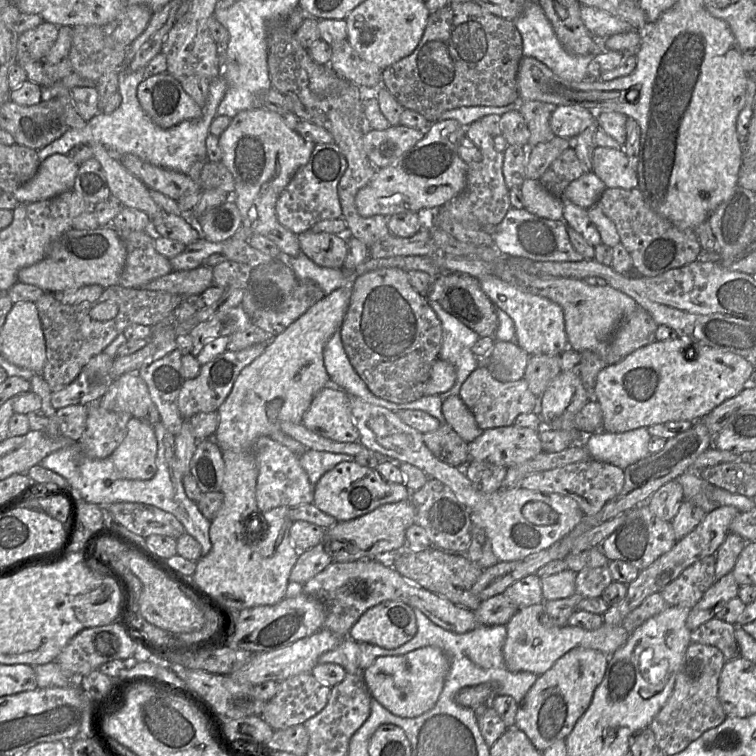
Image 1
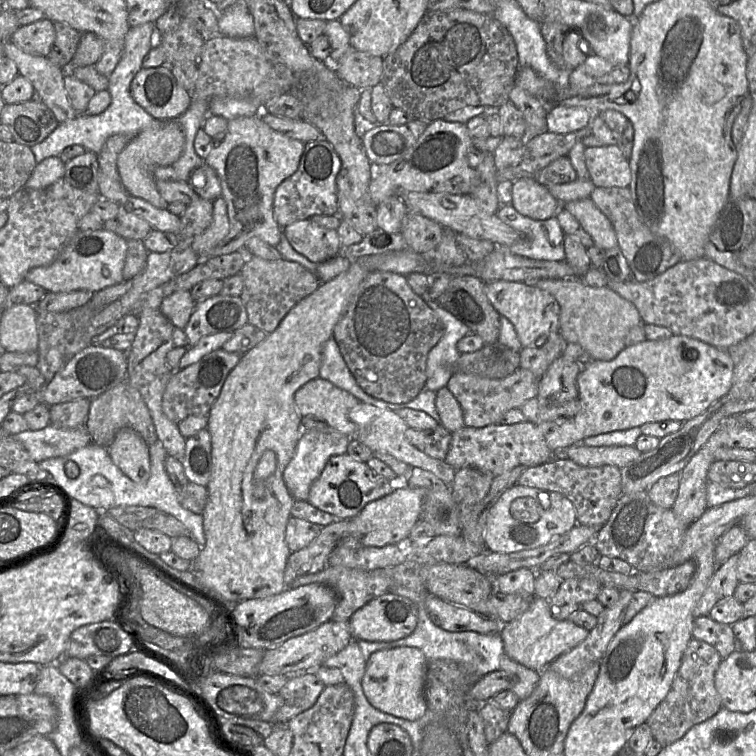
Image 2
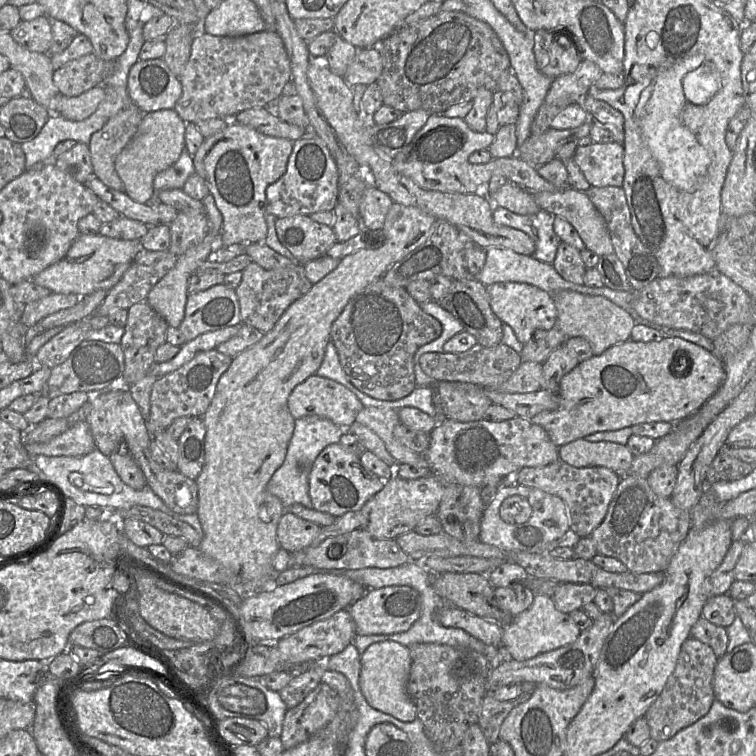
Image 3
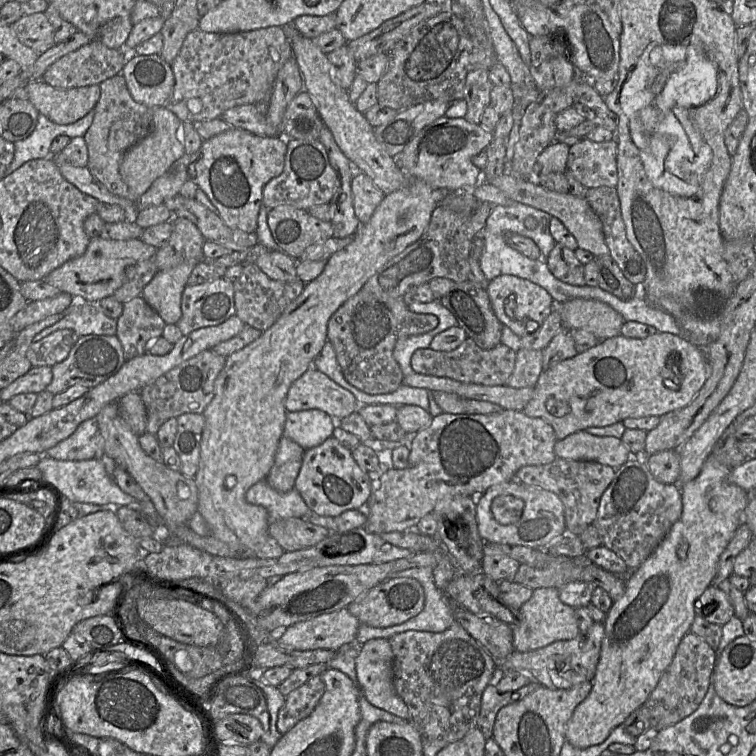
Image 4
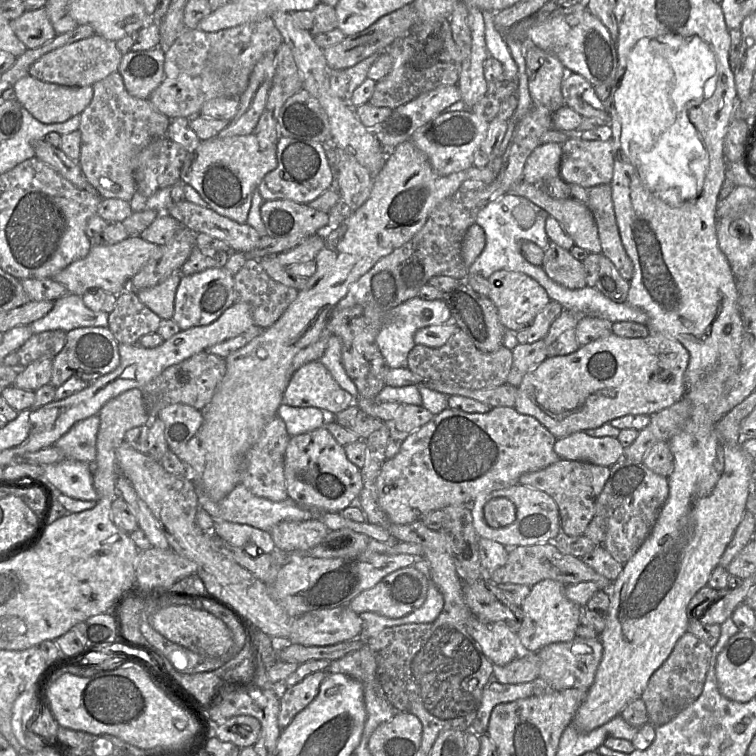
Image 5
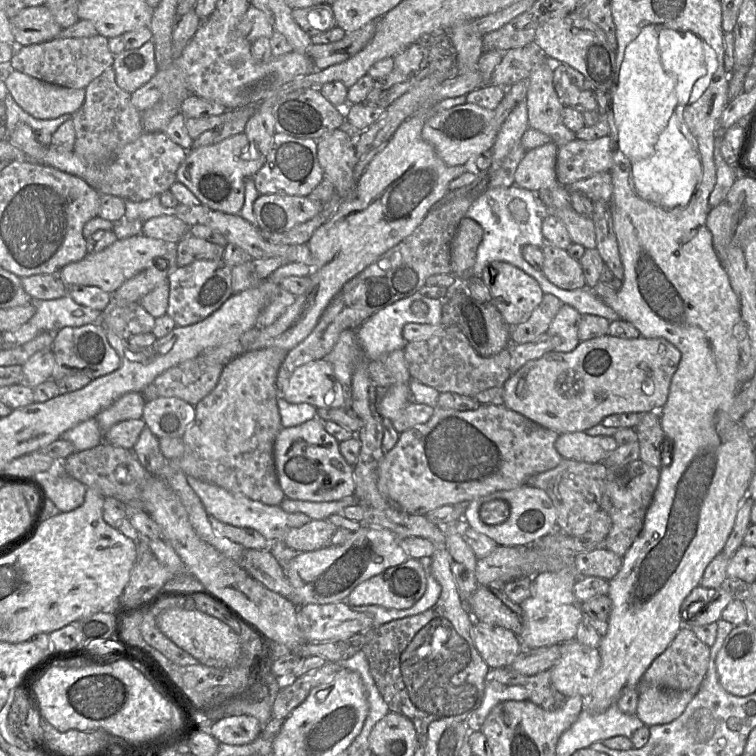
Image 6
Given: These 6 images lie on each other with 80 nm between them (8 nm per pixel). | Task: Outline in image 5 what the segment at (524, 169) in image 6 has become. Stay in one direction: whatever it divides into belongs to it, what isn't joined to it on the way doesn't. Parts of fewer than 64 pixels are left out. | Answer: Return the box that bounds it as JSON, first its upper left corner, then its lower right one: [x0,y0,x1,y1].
[523,143,562,185]

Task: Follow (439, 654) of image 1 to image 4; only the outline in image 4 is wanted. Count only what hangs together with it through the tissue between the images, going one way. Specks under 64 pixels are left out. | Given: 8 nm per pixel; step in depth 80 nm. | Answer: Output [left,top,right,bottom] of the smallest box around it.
[356,638,410,720]

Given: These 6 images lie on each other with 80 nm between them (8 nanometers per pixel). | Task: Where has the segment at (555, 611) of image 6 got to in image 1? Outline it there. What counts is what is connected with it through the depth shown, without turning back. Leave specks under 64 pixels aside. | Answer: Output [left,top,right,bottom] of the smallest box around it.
[502,603,630,676]

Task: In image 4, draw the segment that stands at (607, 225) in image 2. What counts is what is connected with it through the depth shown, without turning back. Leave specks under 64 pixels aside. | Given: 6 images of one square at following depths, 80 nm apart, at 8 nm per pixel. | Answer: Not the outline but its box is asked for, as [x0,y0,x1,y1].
[488,174,609,257]

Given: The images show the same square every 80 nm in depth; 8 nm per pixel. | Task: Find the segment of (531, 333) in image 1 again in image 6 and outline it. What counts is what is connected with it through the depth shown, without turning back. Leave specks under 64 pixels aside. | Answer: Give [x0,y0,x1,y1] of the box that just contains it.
[481,261,544,327]

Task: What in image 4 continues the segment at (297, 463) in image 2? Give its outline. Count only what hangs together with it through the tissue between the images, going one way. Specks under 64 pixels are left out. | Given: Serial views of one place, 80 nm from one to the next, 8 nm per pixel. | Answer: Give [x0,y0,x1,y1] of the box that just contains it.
[246,409,337,522]

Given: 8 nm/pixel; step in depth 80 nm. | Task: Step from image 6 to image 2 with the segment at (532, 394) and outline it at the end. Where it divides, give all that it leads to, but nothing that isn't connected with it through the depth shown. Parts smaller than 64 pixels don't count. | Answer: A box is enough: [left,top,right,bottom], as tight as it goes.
[538,336,734,452]

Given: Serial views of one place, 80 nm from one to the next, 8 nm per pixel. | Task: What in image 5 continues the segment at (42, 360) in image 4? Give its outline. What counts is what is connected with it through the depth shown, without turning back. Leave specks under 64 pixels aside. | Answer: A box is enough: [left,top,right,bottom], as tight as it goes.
[1,330,66,368]

